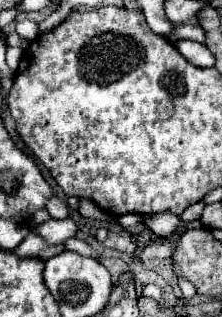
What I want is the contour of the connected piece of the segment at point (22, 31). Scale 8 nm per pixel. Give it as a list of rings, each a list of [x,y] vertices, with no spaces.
[[[24,19],[24,21],[16,23],[16,33],[20,37],[38,37],[38,23],[30,21],[30,19]]]

